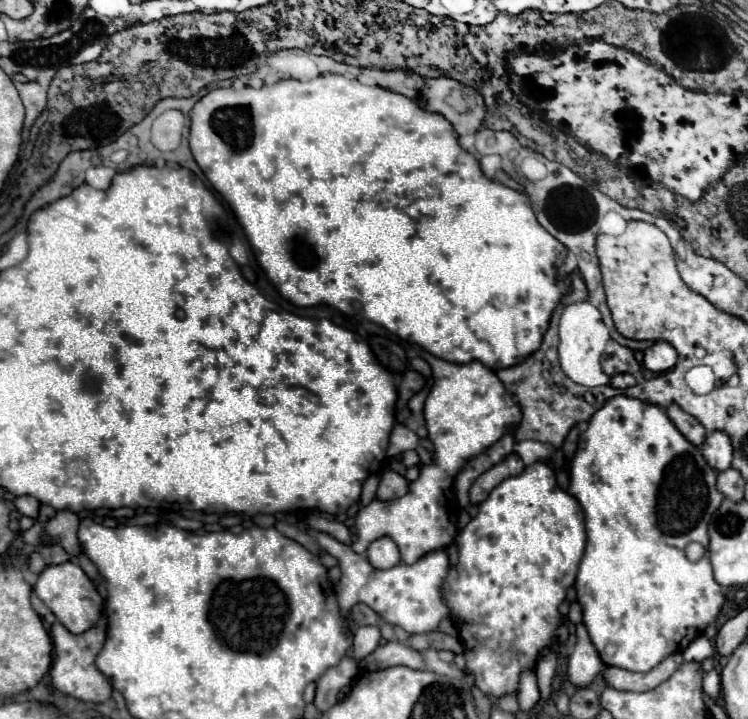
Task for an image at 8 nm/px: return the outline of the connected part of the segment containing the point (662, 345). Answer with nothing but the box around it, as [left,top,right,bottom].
[644,341,676,373]

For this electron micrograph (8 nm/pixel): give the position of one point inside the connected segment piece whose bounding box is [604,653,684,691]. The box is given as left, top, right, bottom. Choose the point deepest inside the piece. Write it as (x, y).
(618, 678)

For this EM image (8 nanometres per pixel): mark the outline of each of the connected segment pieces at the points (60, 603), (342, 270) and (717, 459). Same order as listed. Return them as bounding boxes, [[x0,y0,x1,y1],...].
[[34,563,104,633],[190,49,568,371],[702,431,732,473]]

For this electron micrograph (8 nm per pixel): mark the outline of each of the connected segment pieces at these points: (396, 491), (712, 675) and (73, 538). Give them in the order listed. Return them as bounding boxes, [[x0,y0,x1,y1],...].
[[376,471,408,501],[702,669,720,701],[44,511,80,555]]

